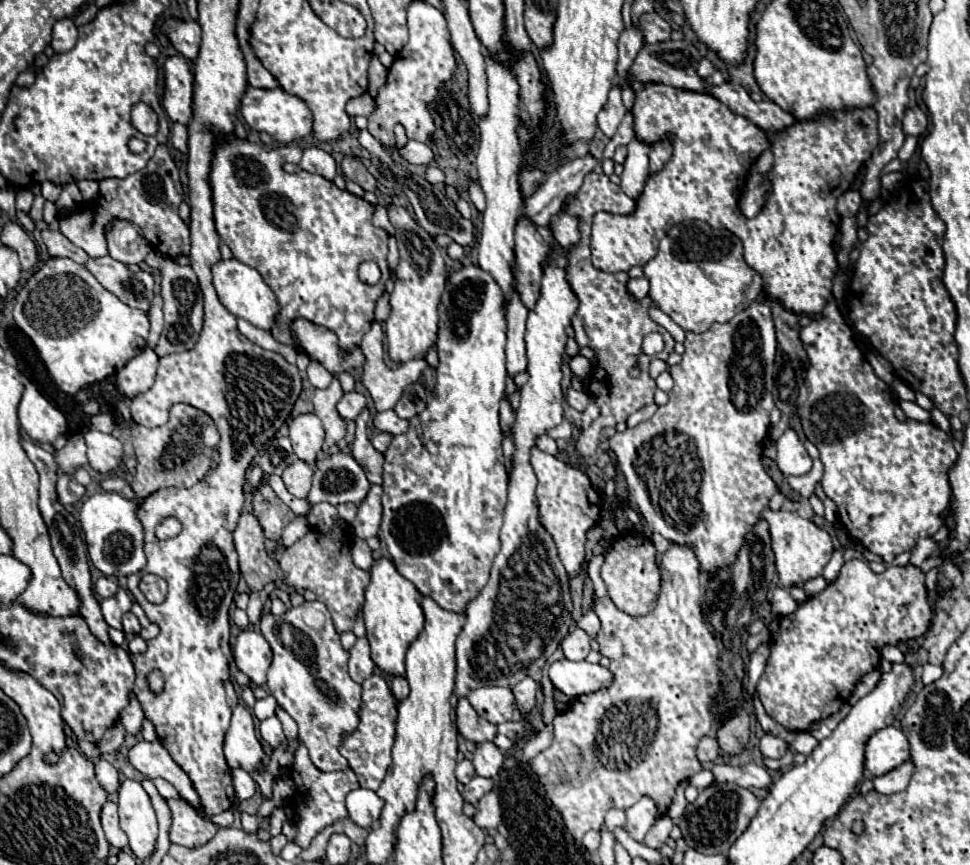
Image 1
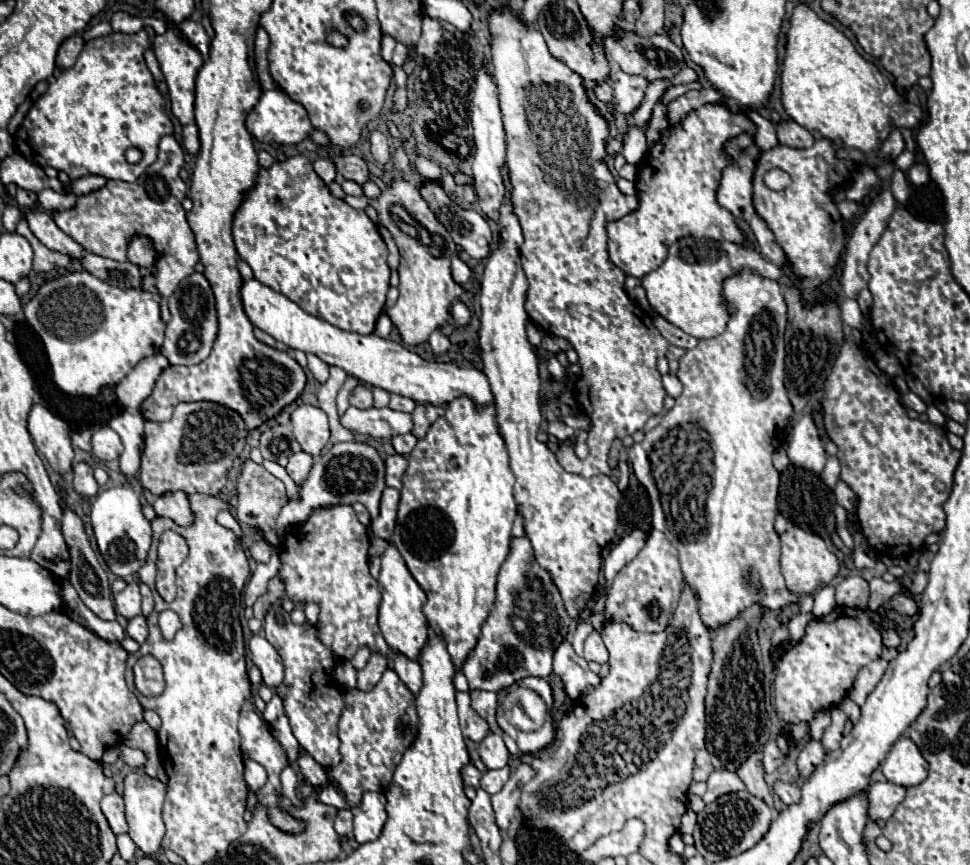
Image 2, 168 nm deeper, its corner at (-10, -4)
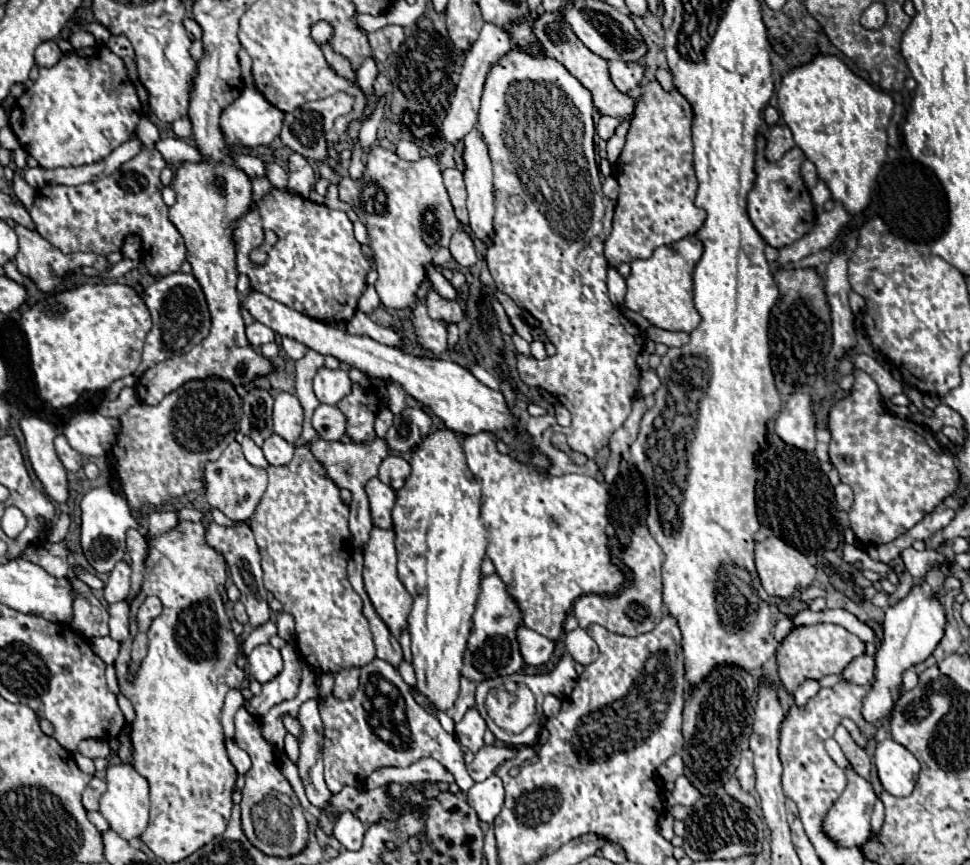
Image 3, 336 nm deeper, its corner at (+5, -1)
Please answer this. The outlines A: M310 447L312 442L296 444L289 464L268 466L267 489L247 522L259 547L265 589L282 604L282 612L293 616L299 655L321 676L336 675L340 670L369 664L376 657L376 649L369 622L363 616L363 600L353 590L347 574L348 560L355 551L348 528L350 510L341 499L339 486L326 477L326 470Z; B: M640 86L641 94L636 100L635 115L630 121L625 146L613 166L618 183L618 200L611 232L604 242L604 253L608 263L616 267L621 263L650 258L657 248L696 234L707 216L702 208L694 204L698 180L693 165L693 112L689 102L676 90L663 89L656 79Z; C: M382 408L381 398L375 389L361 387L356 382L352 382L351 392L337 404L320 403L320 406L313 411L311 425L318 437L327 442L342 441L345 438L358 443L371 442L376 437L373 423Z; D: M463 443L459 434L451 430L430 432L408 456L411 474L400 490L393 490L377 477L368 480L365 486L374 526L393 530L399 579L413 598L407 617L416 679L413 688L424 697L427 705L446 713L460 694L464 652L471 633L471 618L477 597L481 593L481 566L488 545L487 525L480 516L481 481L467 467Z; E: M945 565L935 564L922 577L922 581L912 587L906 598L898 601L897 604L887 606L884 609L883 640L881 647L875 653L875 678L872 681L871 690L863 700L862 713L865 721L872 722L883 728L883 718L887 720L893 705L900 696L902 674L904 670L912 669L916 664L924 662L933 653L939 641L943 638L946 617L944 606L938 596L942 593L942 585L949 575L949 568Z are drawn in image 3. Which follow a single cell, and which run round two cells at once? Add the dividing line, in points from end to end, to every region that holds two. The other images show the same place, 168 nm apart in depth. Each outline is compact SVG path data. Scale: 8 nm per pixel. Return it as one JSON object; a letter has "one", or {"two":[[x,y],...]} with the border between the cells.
{"A":"one","B":"one","C":{"two":[[333,405],[345,418],[346,437]]},"D":{"two":[[397,491],[396,500],[391,511],[392,528]]},"E":"one"}

